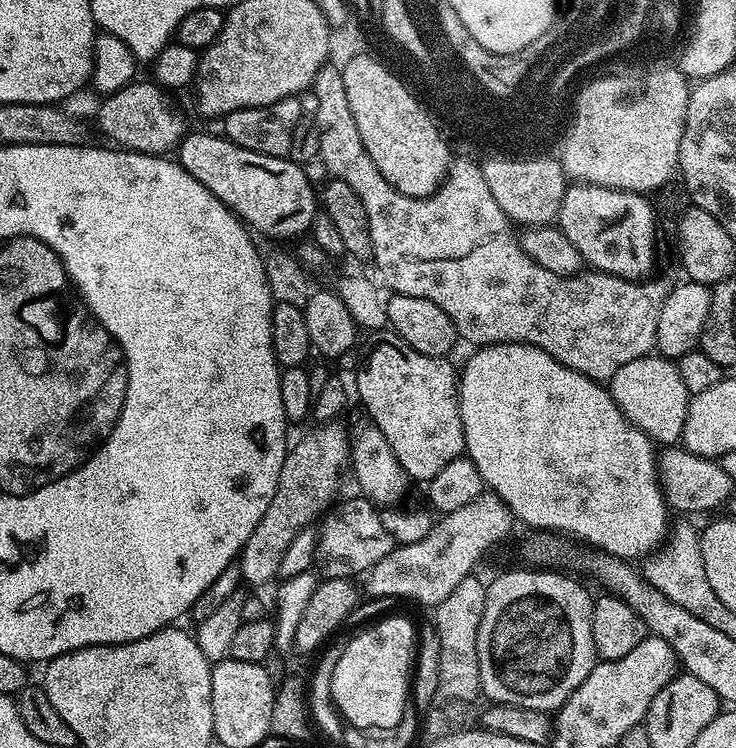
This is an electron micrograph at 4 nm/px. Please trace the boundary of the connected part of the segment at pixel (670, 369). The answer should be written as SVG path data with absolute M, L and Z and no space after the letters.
M659 354L634 358L612 376L610 391L624 417L657 445L672 446L683 437L690 397L675 359Z

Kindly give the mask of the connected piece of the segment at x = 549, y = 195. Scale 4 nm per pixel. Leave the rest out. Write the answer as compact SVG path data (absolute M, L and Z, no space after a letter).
M536 156L533 160L522 158L488 158L483 161L486 186L498 201L498 206L508 219L520 226L552 224L560 215L564 192L561 189L561 170L564 166L559 159Z

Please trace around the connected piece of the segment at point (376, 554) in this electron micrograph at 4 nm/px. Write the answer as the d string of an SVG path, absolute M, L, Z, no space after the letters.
M355 495L349 500L342 501L340 505L337 503L331 509L333 512L328 517L327 515L323 517L324 525L319 525L318 528L320 538L316 547L318 568L321 573L324 571L323 575L329 580L363 577L374 565L382 562L386 554L390 554L392 549L397 547L390 530L382 526L377 505L363 495Z

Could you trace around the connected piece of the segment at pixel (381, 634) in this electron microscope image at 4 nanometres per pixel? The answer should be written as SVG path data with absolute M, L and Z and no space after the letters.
M388 616L347 641L333 672L332 701L353 729L396 728L402 722L404 709L410 704L408 675L415 648L416 628L404 616Z

